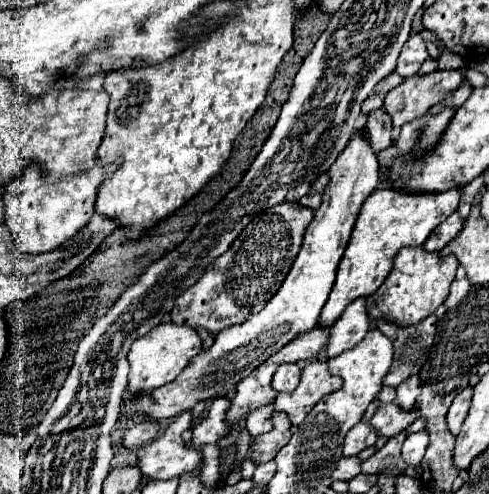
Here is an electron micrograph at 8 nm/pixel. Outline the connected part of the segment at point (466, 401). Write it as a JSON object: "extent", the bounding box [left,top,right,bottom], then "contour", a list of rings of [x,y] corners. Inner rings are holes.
{"extent":[446,387,472,435],"contour":[[[472,387],[462,389],[462,391],[454,397],[454,401],[452,401],[450,409],[448,409],[446,421],[448,421],[448,429],[450,429],[454,435],[460,433],[462,421],[464,421],[468,409],[470,409],[470,397],[472,397]]]}

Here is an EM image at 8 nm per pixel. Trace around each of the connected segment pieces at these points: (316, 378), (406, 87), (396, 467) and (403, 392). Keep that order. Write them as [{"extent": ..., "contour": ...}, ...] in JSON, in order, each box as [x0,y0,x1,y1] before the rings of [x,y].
[{"extent":[274,361,342,425],"contour":[[[310,361],[302,369],[300,385],[292,393],[278,393],[274,399],[274,409],[284,411],[290,417],[292,425],[300,425],[304,417],[312,411],[312,407],[320,401],[320,397],[342,387],[340,377],[332,377],[328,373],[326,363]]]},{"extent":[384,71,464,127],"contour":[[[432,71],[428,75],[406,77],[398,87],[394,87],[384,101],[386,113],[392,117],[394,127],[402,127],[416,117],[422,117],[432,105],[444,101],[452,95],[464,81],[460,71]]]},{"extent":[362,431,406,475],"contour":[[[402,431],[400,435],[394,435],[392,439],[388,439],[388,443],[378,449],[370,459],[362,461],[362,471],[364,473],[390,473],[390,475],[402,475],[406,465],[400,457],[400,447],[406,439],[406,431]]]},{"extent":[396,375,420,409],"contour":[[[414,375],[396,387],[396,403],[400,405],[400,409],[414,409],[414,401],[420,393],[418,385],[420,385],[420,379],[418,375]]]}]

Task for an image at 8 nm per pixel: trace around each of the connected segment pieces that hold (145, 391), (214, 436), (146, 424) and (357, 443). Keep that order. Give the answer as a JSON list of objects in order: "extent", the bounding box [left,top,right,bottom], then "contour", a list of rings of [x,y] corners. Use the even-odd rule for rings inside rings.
[{"extent":[128,323,202,397],"contour":[[[160,323],[154,327],[148,335],[136,339],[128,351],[128,363],[130,363],[130,395],[132,397],[144,397],[150,395],[154,389],[172,383],[184,367],[202,351],[200,337],[194,329],[188,325],[174,325],[174,323]]]},{"extent":[192,397,230,449],"contour":[[[216,397],[212,401],[212,407],[208,409],[208,417],[204,417],[194,429],[192,429],[192,445],[198,449],[202,443],[218,443],[228,437],[230,425],[226,421],[226,413],[230,407],[228,397]]]},{"extent":[122,421,158,449],"contour":[[[142,421],[132,427],[126,427],[122,433],[122,447],[126,449],[138,449],[146,443],[150,443],[158,433],[158,423],[154,421]]]},{"extent":[342,423,378,457],"contour":[[[358,423],[358,425],[354,425],[354,427],[348,431],[346,439],[344,439],[342,457],[354,457],[354,455],[358,455],[362,449],[372,447],[372,445],[376,443],[376,439],[378,439],[378,435],[376,435],[376,431],[374,431],[368,423]]]}]

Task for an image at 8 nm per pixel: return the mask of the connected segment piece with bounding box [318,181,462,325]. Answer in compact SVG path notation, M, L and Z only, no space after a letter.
M386 181L382 183L382 187L372 191L358 213L348 247L338 265L332 293L320 313L318 323L332 325L342 315L346 305L350 305L356 297L372 295L390 273L394 255L402 247L420 247L428 239L428 235L458 209L460 197L462 187L452 187L442 193L414 193L406 189L394 189Z

